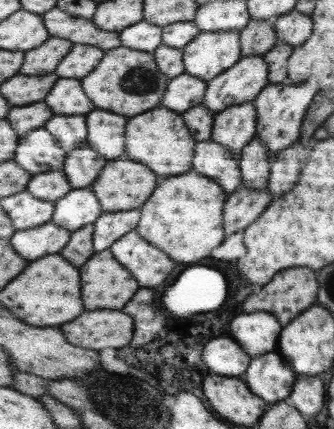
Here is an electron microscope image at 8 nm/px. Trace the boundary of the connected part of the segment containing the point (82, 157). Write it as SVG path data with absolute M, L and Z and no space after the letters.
M84 145L66 154L61 172L72 189L90 187L104 171L106 163L108 161L100 153Z

